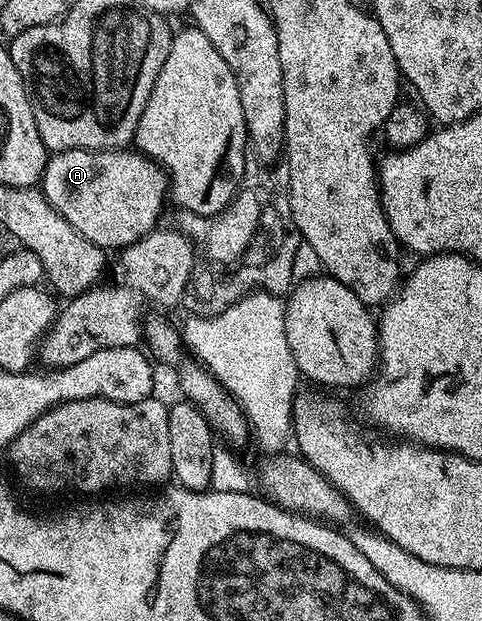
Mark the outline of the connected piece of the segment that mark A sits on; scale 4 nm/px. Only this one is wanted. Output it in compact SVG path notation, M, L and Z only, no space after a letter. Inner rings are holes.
M133 148L105 149L104 151L88 151L73 149L63 153L55 153L46 162L46 170L42 172L40 182L42 194L92 243L107 251L121 251L126 246L136 243L144 235L153 233L159 224L158 216L162 208L168 205L168 174L156 161L135 151Z

